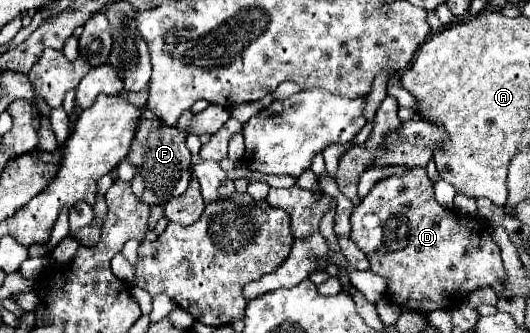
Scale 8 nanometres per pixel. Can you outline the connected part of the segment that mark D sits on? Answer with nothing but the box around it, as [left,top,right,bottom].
[352,168,508,314]

